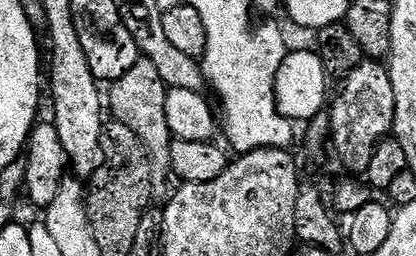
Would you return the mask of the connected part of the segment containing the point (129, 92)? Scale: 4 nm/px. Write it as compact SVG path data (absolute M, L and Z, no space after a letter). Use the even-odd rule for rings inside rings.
M141 56L138 63L122 79L113 82L109 89L111 91L110 99L108 98L108 109L111 116L116 121L125 123L134 135L142 139L154 173L169 172L172 168L171 155L174 142L166 118L166 99L169 88L154 63L151 63L148 57Z

